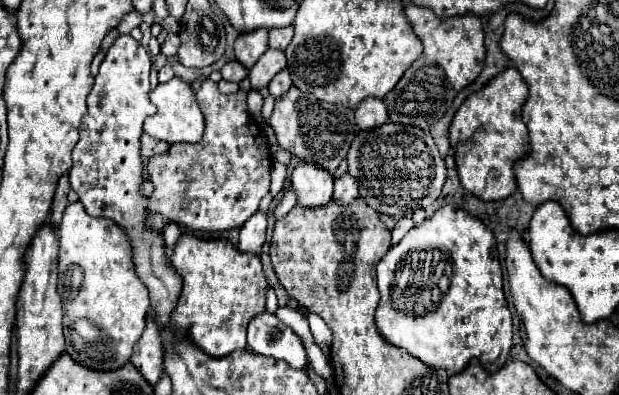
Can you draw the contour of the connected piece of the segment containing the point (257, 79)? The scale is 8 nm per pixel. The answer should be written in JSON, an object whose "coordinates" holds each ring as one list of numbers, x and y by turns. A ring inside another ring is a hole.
{"coordinates":[[267,48,263,52,263,56,257,60,257,64,249,70,249,80,251,80,251,88,253,90,259,90,263,86,267,86,271,82,271,78,283,70,287,66,287,60,285,60,285,52,283,50,273,50,273,48]]}

